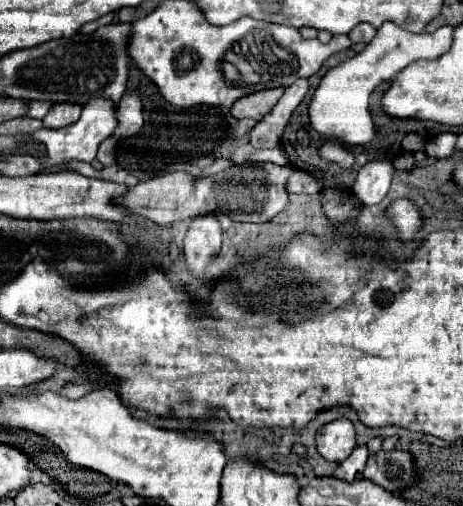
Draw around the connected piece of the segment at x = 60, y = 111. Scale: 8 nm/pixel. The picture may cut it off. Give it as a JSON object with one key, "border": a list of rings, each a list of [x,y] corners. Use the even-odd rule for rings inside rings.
{"border":[[[61,102],[61,104],[51,106],[47,116],[43,118],[43,124],[47,128],[63,128],[63,126],[69,126],[69,124],[77,122],[79,116],[81,116],[81,106],[79,104]]]}

